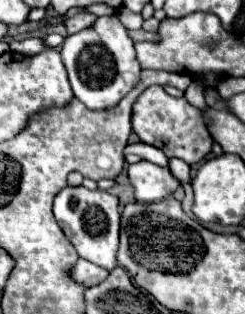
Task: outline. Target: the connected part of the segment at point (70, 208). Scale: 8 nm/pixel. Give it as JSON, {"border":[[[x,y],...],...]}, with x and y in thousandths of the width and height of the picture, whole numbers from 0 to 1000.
{"border":[[[261,596],[220,634],[220,685],[310,787],[318,812],[351,831],[376,831],[441,863],[473,850],[473,793],[482,793],[482,736],[490,736],[490,678],[482,678],[482,627],[449,621],[441,608],[367,608],[351,596]]]}

